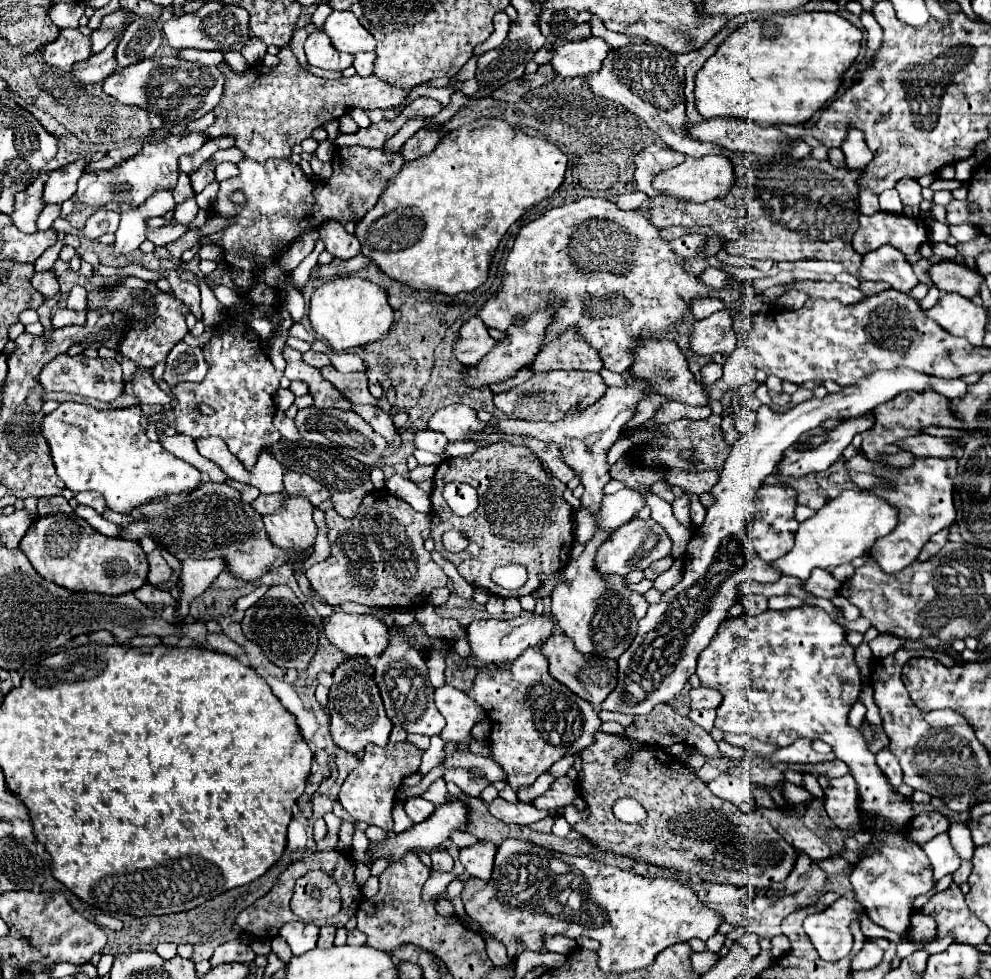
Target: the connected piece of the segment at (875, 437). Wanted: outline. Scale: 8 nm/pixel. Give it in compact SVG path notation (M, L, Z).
M903 392L901 396L877 406L873 410L875 414L875 426L869 432L863 432L863 444L861 444L861 452L865 456L869 456L869 460L875 460L879 454L895 454L899 452L895 448L895 442L905 438L905 436L917 436L921 432L923 426L947 426L947 428L957 428L957 420L953 420L953 416L949 416L949 400L941 394L935 392Z

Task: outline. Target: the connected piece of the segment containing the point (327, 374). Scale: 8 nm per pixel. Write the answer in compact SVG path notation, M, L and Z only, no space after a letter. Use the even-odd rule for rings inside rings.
M333 366L321 368L321 376L329 380L345 398L353 400L353 404L375 404L375 398L367 390L367 376L365 372L341 374Z

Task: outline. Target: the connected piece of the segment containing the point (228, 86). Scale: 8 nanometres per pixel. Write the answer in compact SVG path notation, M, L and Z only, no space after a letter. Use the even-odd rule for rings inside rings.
M283 46L279 52L277 68L253 66L245 76L237 76L229 70L225 62L221 62L221 72L225 72L225 108L215 108L217 120L207 130L207 136L233 136L235 146L257 162L265 162L269 158L289 158L291 148L301 144L305 138L313 134L315 128L323 126L329 120L341 118L349 112L349 108L391 108L401 104L409 90L401 92L377 76L361 78L339 78L339 80L323 80L307 72L299 66L289 46Z

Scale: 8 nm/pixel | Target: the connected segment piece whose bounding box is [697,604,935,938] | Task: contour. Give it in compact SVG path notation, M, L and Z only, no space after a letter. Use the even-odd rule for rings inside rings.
M799 606L789 610L767 610L759 616L741 614L737 618L723 620L721 628L713 636L711 644L701 652L697 660L697 676L701 678L701 686L717 688L723 694L723 702L717 708L715 726L723 732L737 732L753 736L761 742L771 742L781 748L793 744L797 738L819 738L833 746L833 752L839 760L849 766L849 774L859 784L861 794L861 808L867 816L875 814L875 822L869 820L869 832L873 834L871 850L873 854L865 856L857 862L855 870L851 872L851 884L855 890L857 902L867 910L867 916L877 924L901 938L907 938L911 928L911 902L919 894L927 894L933 886L933 872L929 868L929 860L921 846L911 844L909 838L901 834L901 828L913 816L911 802L903 800L895 790L889 788L885 776L875 764L875 756L867 748L867 740L859 734L857 728L847 724L847 714L851 706L857 702L861 692L861 676L855 664L855 648L847 642L843 626L835 622L823 608L819 606ZM883 840L883 846L875 848L875 842Z

